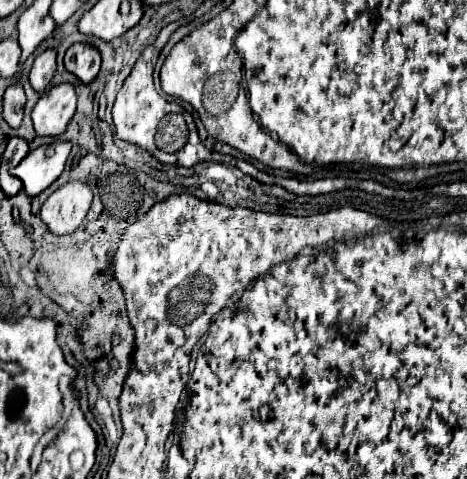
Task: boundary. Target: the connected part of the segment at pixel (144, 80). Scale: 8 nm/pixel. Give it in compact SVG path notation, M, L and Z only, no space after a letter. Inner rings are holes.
M168 24L168 26L160 32L160 36L156 38L156 42L150 44L150 46L142 52L140 60L138 60L138 62L134 64L134 68L132 68L132 74L124 80L122 88L120 88L118 94L116 94L116 102L114 102L114 108L112 108L112 116L114 116L114 126L116 126L118 138L122 138L122 140L126 140L126 142L132 142L132 144L148 150L152 156L156 156L156 158L158 158L160 162L164 162L164 164L180 164L181 167L189 168L194 166L194 164L212 160L212 152L200 142L200 138L190 138L190 136L188 136L186 146L184 146L178 154L160 152L160 150L156 148L156 144L154 144L154 134L156 134L156 124L158 124L156 120L160 120L164 114L172 113L172 110L176 110L176 104L178 104L164 100L164 98L156 92L156 88L154 88L154 78L152 78L154 66L156 66L156 62L158 62L158 56L160 56L162 48L166 46L166 42L168 42L168 38L170 38L172 34L174 34L174 24ZM144 120L154 120L154 122L148 124L148 122L144 122ZM190 146L198 146L198 148L190 150ZM188 152L196 152L196 154L188 154Z

